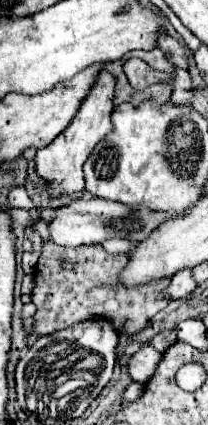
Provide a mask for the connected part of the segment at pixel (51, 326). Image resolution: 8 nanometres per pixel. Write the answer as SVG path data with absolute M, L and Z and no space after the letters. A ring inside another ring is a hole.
M43 219L33 225L43 239L43 251L35 267L35 289L31 293L33 303L37 307L35 313L35 333L49 335L59 329L73 327L75 323L103 317L107 319L117 333L133 335L141 331L151 317L161 311L169 299L163 299L161 293L169 285L169 279L153 281L145 287L123 287L117 281L119 271L127 263L127 255L109 255L101 249L101 245L81 245L75 249L65 249L49 241L47 227ZM63 263L75 263L73 269L65 269Z

